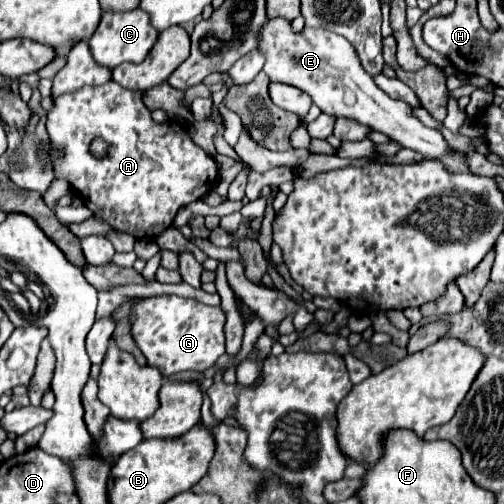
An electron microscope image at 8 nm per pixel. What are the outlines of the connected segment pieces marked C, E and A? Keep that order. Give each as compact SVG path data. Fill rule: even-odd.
M140 8L130 10L130 12L106 12L100 20L98 32L94 32L94 36L90 38L90 52L94 56L94 60L104 66L104 68L116 68L122 62L140 62L142 58L146 58L146 54L150 52L150 48L154 46L158 38L158 32L154 28L150 28L150 20L146 16L146 12L142 12Z
M268 18L260 32L258 32L258 46L256 46L258 52L262 52L266 64L264 64L264 72L268 74L270 82L282 82L282 84L290 84L290 86L296 86L300 90L304 90L312 102L316 106L320 106L322 112L326 114L334 114L334 116L346 116L346 118L352 118L352 120L358 120L366 126L370 126L372 130L376 132L382 132L386 136L390 136L394 142L398 142L400 146L404 148L410 148L414 152L420 152L424 158L428 160L438 160L446 166L448 172L452 174L468 174L470 168L468 168L468 156L464 152L458 152L454 150L446 140L444 136L438 132L438 130L432 130L432 128L426 128L416 116L414 116L414 108L402 100L394 100L390 96L386 96L386 92L382 92L376 82L372 80L372 76L362 68L360 60L358 60L358 54L356 54L356 48L342 36L326 30L326 28L304 28L300 34L294 34L292 30L292 22L290 20L284 20L284 18Z
M112 80L102 86L90 86L80 92L54 98L54 108L48 114L46 128L54 148L54 176L68 180L72 190L86 196L84 204L94 216L102 218L118 232L126 230L126 234L132 234L134 238L158 238L174 224L174 216L184 204L202 198L214 188L214 180L218 176L214 158L190 138L186 124L174 120L154 122L150 110L142 102L142 92L126 90ZM94 138L102 138L110 144L108 156L102 160L90 154L90 142Z

